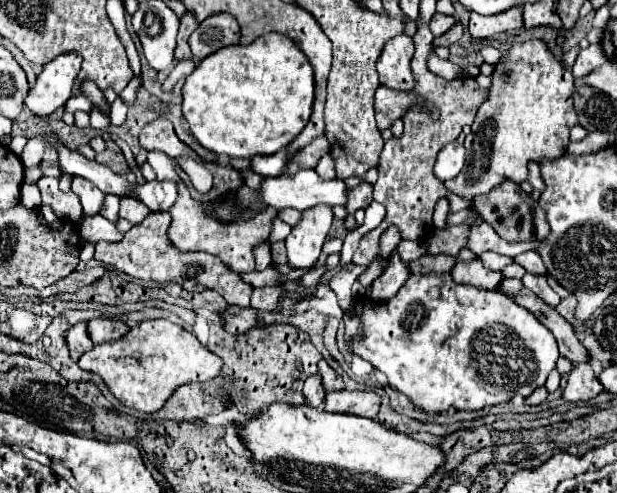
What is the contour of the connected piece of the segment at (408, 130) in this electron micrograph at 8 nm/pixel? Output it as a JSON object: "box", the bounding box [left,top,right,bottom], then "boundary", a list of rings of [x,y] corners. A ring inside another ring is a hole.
{"box":[352,19,488,265],"boundary":[[[416,19],[416,33],[412,37],[416,45],[416,53],[412,59],[412,71],[416,77],[416,87],[414,93],[426,97],[440,109],[440,119],[432,121],[426,111],[410,111],[404,119],[404,132],[400,139],[390,139],[386,147],[382,149],[380,161],[378,161],[378,181],[374,185],[374,201],[382,203],[386,207],[386,219],[372,231],[368,231],[362,239],[360,245],[352,257],[354,265],[366,265],[372,263],[374,257],[378,257],[380,251],[380,235],[390,227],[398,227],[402,239],[412,239],[412,241],[422,241],[430,231],[432,231],[432,211],[434,205],[440,197],[446,197],[446,187],[442,181],[434,179],[434,161],[438,151],[450,143],[456,141],[456,137],[462,133],[464,125],[472,125],[474,115],[478,107],[486,101],[488,89],[480,89],[476,79],[472,77],[458,77],[454,81],[444,81],[436,77],[434,73],[428,71],[428,57],[432,53],[432,39],[430,29],[426,23]]]}

